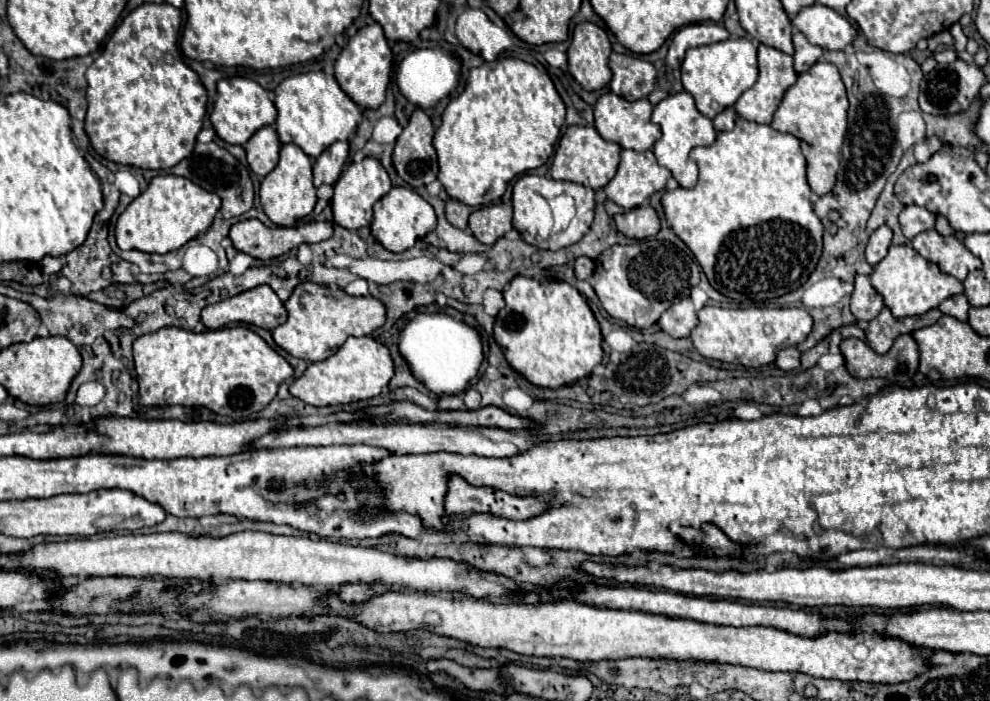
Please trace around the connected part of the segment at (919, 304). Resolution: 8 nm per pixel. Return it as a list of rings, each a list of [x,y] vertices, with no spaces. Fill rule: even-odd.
[[[891,245],[887,257],[875,265],[871,285],[879,295],[883,295],[885,307],[895,317],[923,315],[929,309],[939,307],[939,303],[951,295],[963,293],[963,283],[959,279],[943,273],[935,263],[923,259],[911,245]]]

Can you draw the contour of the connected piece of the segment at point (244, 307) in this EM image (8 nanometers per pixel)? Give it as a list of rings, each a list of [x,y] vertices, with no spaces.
[[[259,285],[251,291],[205,307],[201,321],[207,329],[221,329],[231,323],[249,323],[263,329],[275,329],[287,321],[287,311],[269,285]]]

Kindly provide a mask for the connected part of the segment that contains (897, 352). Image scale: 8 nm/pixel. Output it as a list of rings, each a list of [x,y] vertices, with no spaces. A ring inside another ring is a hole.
[[[901,335],[885,355],[875,353],[861,339],[845,339],[841,353],[847,371],[855,377],[883,377],[903,385],[919,369],[919,347],[913,335]]]

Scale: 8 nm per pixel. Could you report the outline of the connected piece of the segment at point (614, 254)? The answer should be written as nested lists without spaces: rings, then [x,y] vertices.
[[[645,239],[635,245],[613,245],[595,259],[595,273],[589,279],[603,309],[637,329],[649,329],[661,313],[699,283],[699,265],[671,241]]]

